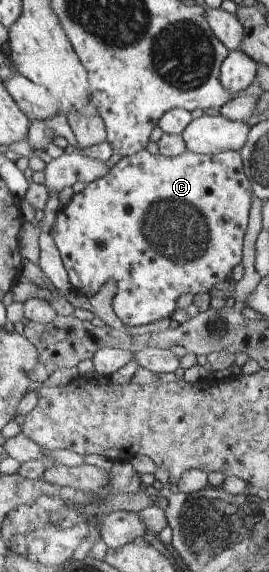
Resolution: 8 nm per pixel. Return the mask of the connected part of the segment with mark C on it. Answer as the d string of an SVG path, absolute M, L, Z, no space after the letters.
M146 149L139 150L136 154L128 155L120 159L108 173L108 176L95 180L87 185L83 191L73 195L71 201L58 210L54 220L53 233L57 247L60 249L66 270L68 271L73 290L87 297L96 296L104 286L114 284L117 293L113 300L113 309L118 318L127 326L144 326L161 318L169 318L176 307L176 299L183 294L192 296L204 294L210 290L210 286L226 280L226 274L230 274L232 266L238 262L236 256L240 256L242 250L242 234L246 228L246 216L250 208L250 185L246 180L247 175L243 171L242 156L239 151L227 150L219 153L193 153L184 151L173 157L165 157L160 154L150 154Z

